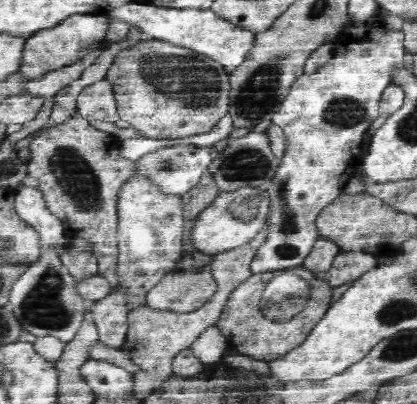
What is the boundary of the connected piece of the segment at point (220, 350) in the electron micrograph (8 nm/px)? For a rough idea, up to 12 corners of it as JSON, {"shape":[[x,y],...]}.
{"shape":[[216,323],[205,327],[189,348],[205,363],[229,350]]}

